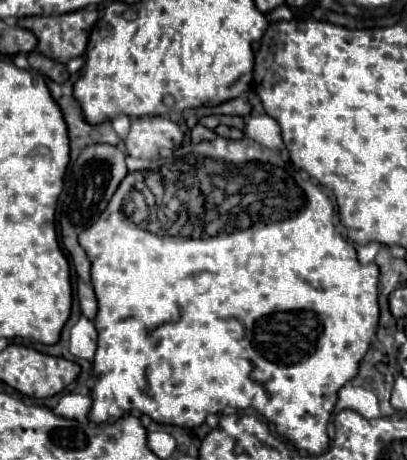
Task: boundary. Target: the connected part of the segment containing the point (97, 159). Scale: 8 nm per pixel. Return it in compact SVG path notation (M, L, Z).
M89 145L79 153L77 161L71 165L71 173L65 179L65 187L63 187L63 193L59 197L61 241L73 259L73 267L77 273L77 297L79 297L81 311L87 319L95 319L97 299L95 299L95 293L91 287L91 277L89 277L91 263L87 261L83 247L77 243L77 235L89 223L93 223L93 219L99 219L99 215L105 211L109 199L113 197L115 189L119 187L119 183L123 181L123 177L127 173L129 173L129 169L125 163L125 155L117 147L113 147L113 145Z

